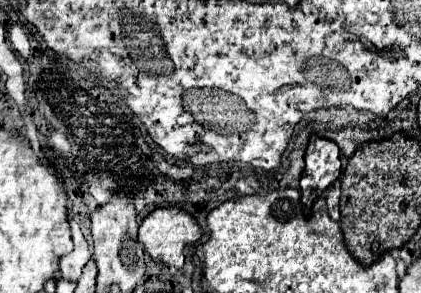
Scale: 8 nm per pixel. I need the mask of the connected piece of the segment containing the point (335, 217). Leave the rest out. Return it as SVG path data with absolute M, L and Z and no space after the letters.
M334 183L334 185L326 191L326 203L328 203L328 213L330 213L330 219L332 219L332 221L340 221L338 201L340 201L340 183Z

